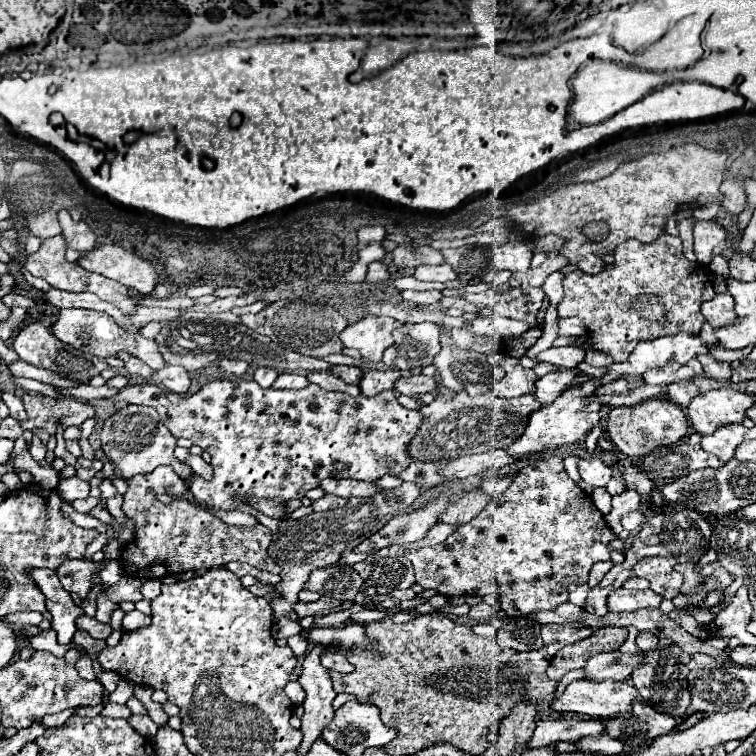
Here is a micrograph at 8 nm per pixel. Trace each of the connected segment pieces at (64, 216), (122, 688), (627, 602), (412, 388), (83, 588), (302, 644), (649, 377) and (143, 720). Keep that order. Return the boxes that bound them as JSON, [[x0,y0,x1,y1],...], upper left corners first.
[[58,210,98,262],[110,678,134,704],[608,588,662,612],[394,376,436,396],[56,560,102,600],[287,634,308,657],[644,360,702,384],[128,716,158,740]]

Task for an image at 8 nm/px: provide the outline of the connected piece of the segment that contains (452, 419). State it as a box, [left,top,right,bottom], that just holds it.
[410,390,542,462]

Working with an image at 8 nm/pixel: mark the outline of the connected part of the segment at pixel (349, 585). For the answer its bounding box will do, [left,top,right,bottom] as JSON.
[306,564,364,600]

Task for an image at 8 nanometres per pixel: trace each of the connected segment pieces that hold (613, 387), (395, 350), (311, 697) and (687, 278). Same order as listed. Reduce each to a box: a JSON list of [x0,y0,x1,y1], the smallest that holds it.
[[598,378,630,396],[382,322,440,370],[298,646,336,754],[558,232,716,362]]

